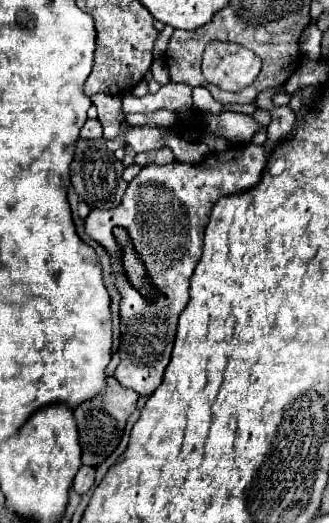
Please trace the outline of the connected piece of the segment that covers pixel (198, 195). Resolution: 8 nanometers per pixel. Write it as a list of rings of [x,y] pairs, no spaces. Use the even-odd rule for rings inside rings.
[[[233,145],[225,153],[211,153],[207,155],[201,163],[197,165],[187,165],[187,163],[169,163],[169,165],[147,165],[141,169],[141,173],[129,183],[123,203],[111,211],[101,211],[93,209],[87,219],[85,219],[85,233],[103,245],[111,259],[115,261],[111,265],[113,271],[113,283],[121,295],[119,303],[119,315],[121,315],[121,343],[119,343],[119,357],[121,363],[115,369],[115,379],[127,387],[133,389],[139,395],[153,395],[157,385],[163,381],[163,371],[169,363],[173,341],[175,341],[175,331],[177,331],[177,319],[181,311],[187,307],[189,301],[189,279],[195,271],[195,265],[201,257],[203,249],[203,233],[211,217],[213,205],[225,197],[225,195],[235,195],[235,193],[245,193],[247,189],[253,189],[263,175],[263,169],[267,165],[265,159],[265,149],[261,145]],[[113,227],[123,227],[129,233],[129,239],[133,243],[135,253],[145,265],[147,279],[151,287],[155,289],[155,297],[147,299],[145,295],[135,289],[129,279],[125,277],[125,267],[123,267],[123,249],[117,245],[117,239],[113,237]]]

